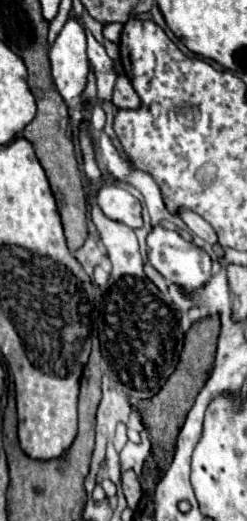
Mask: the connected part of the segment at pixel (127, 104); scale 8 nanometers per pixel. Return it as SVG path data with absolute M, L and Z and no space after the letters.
M117 77L113 95L111 95L111 103L119 109L139 109L141 107L141 99L137 97L137 93L131 87L131 81L127 77Z

